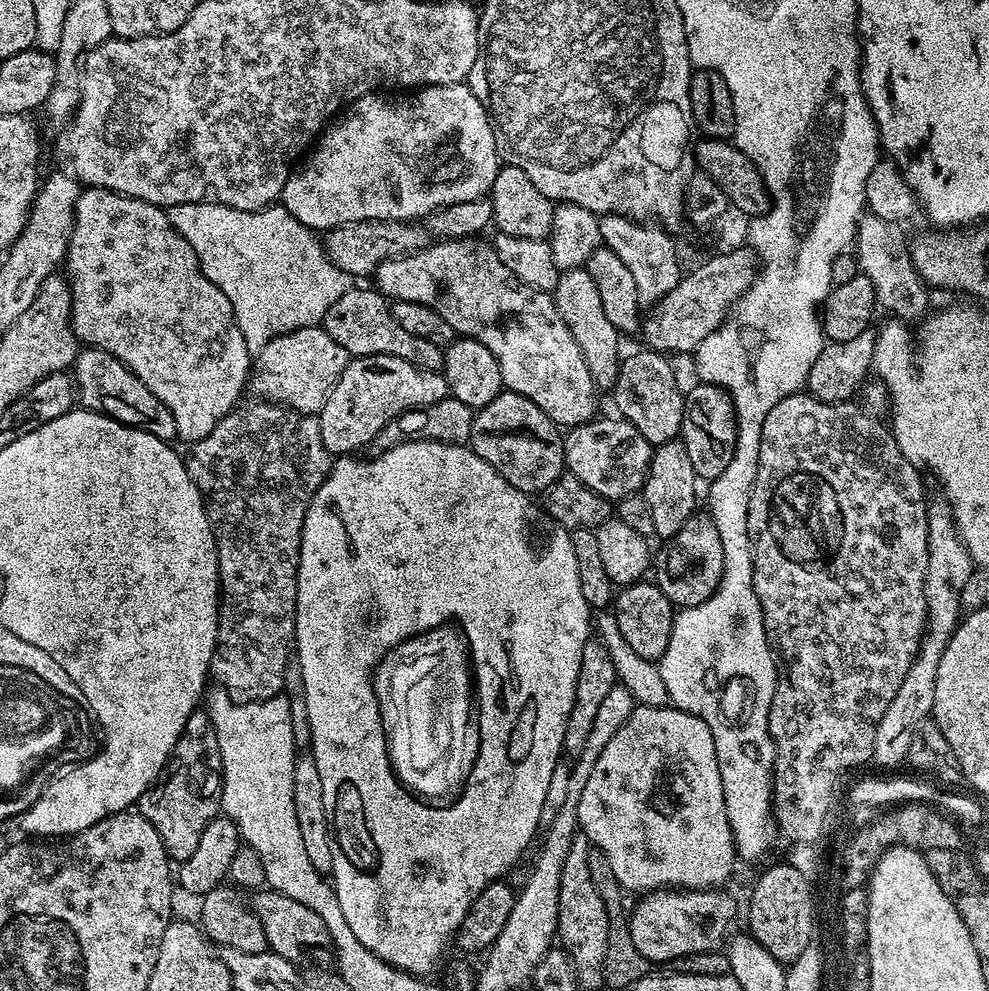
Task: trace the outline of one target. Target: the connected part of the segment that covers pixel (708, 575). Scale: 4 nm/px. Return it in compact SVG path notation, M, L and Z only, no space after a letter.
M693 513L682 530L660 547L653 557L652 576L673 607L698 606L716 593L725 570L725 558L717 527L707 513Z

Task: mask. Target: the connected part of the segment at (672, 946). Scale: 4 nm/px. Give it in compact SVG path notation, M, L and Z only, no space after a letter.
M657 890L641 895L636 909L628 916L630 939L649 965L664 964L667 960L680 960L683 956L700 956L703 952L716 952L729 943L736 924L736 900L728 890Z

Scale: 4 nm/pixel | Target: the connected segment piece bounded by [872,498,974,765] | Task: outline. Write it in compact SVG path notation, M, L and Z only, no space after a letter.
M943 498L933 499L928 505L928 573L924 587L928 627L910 670L906 670L906 678L902 678L902 686L898 686L898 694L894 694L894 702L886 706L886 714L882 714L882 722L878 722L872 751L875 763L903 765L910 754L910 738L914 738L916 731L931 717L934 686L938 682L938 662L942 662L942 654L952 641L952 634L961 619L962 588L966 586L973 567L970 554L956 529L951 506Z

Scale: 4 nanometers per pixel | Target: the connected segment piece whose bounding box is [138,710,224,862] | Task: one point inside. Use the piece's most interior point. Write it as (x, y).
(185, 798)

